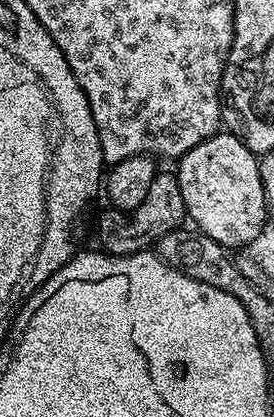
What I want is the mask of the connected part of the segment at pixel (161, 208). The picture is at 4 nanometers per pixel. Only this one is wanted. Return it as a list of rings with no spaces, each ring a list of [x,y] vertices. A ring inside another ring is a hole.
[[[156,172],[153,187],[149,187],[149,195],[141,202],[141,207],[124,211],[114,207],[99,217],[99,245],[102,252],[113,257],[128,257],[131,253],[142,253],[158,246],[162,237],[176,232],[179,224],[185,221],[185,199],[181,199],[181,187],[178,176],[174,172]]]

